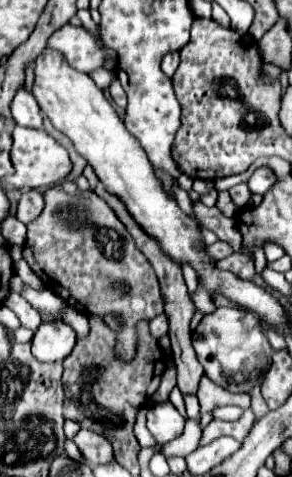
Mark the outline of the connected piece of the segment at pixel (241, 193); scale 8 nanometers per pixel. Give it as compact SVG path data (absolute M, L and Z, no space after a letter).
M237 184L237 186L233 186L233 188L229 190L229 194L231 194L231 198L233 198L233 202L235 202L237 206L245 206L245 204L249 202L249 198L251 198L251 192L249 192L247 184Z

